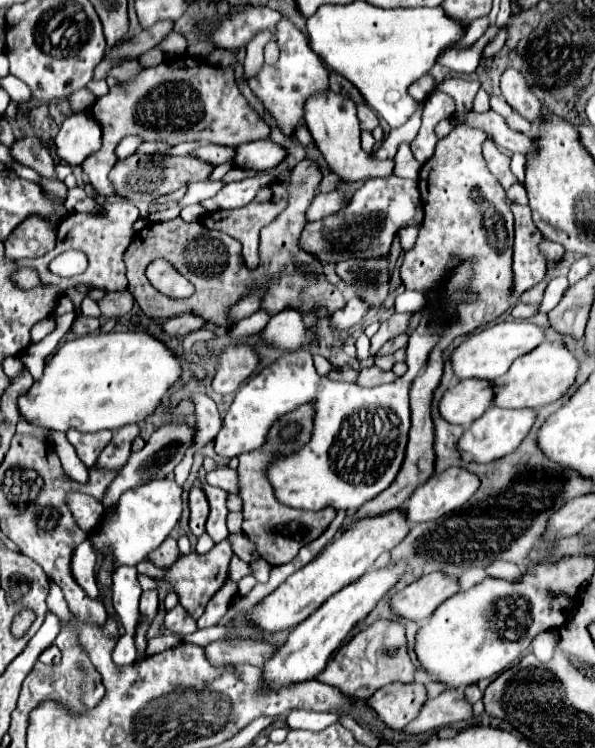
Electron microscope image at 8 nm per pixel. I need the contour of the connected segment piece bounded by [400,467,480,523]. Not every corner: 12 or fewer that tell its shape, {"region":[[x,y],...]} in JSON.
{"region":[[450,467],[416,487],[400,507],[410,523],[462,507],[478,477]]}

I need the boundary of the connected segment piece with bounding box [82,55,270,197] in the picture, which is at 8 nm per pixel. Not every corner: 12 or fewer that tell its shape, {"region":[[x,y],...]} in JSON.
{"region":[[186,55],[96,99],[82,171],[112,195],[128,135],[224,147],[268,137],[232,69]]}

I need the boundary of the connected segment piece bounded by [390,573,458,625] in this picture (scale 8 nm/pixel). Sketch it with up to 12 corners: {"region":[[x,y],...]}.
{"region":[[442,573],[410,583],[390,599],[394,615],[424,623],[458,593]]}

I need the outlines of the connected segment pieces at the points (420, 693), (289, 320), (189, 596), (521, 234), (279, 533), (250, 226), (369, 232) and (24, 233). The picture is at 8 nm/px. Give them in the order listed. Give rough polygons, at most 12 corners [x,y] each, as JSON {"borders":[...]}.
{"borders":[[[390,683],[368,699],[388,729],[418,715],[426,687]],[[294,307],[276,313],[264,341],[286,351],[312,343],[312,333]],[[232,547],[180,555],[166,569],[142,559],[138,573],[172,585],[180,605],[200,619],[228,579]],[[530,207],[514,213],[514,295],[540,283],[546,259]],[[272,435],[240,455],[242,531],[270,565],[292,561],[336,517],[274,499],[264,471]],[[284,175],[252,203],[202,217],[208,229],[242,243],[248,267],[258,265],[260,229],[286,205]],[[368,179],[350,205],[310,223],[320,261],[388,255],[422,221],[418,181]],[[40,217],[20,223],[4,241],[6,259],[42,257],[56,227]]]}

